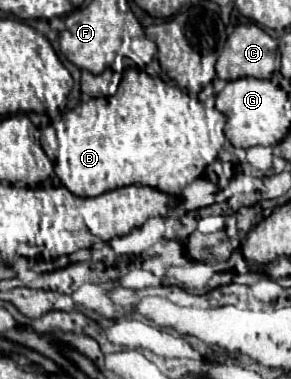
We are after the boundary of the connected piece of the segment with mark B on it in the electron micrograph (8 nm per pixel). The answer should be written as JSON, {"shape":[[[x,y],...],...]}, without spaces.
{"shape":[[[138,68],[127,69],[122,78],[121,84],[119,84],[119,90],[115,96],[109,96],[107,102],[103,102],[103,98],[89,98],[86,102],[83,101],[79,106],[68,110],[62,115],[61,120],[58,122],[51,122],[45,128],[41,130],[40,142],[43,150],[48,158],[53,162],[53,168],[56,176],[63,182],[63,186],[67,190],[71,190],[75,196],[101,196],[109,190],[115,190],[115,188],[121,188],[121,186],[131,186],[131,184],[143,184],[143,186],[151,186],[151,188],[157,188],[165,194],[173,194],[173,196],[179,196],[181,190],[193,182],[195,178],[199,178],[205,168],[217,158],[221,146],[225,144],[226,138],[223,134],[223,126],[225,126],[225,116],[217,110],[217,108],[203,108],[203,104],[197,100],[197,98],[191,98],[189,94],[181,92],[179,88],[173,83],[165,84],[165,82],[159,77],[151,77],[147,72]]]}

